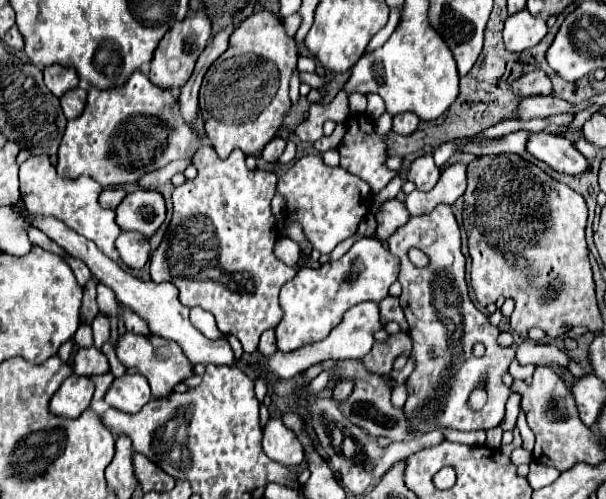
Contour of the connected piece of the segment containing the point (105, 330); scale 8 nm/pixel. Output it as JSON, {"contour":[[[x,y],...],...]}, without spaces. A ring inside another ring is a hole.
{"contour":[[[97,314],[91,322],[91,328],[93,328],[93,336],[95,336],[95,346],[101,348],[103,342],[109,338],[111,334],[111,326],[109,326],[109,318],[103,316],[103,314]]]}

